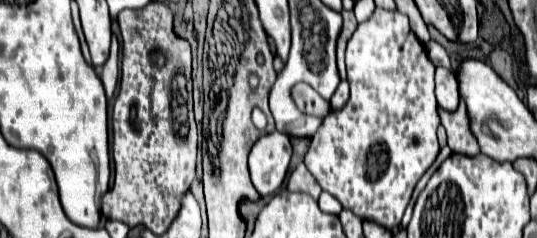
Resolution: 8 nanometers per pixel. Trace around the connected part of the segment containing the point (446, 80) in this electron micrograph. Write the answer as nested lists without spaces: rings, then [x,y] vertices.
[[[442,67],[436,69],[436,99],[438,99],[438,105],[446,111],[454,111],[460,99],[456,77]]]

